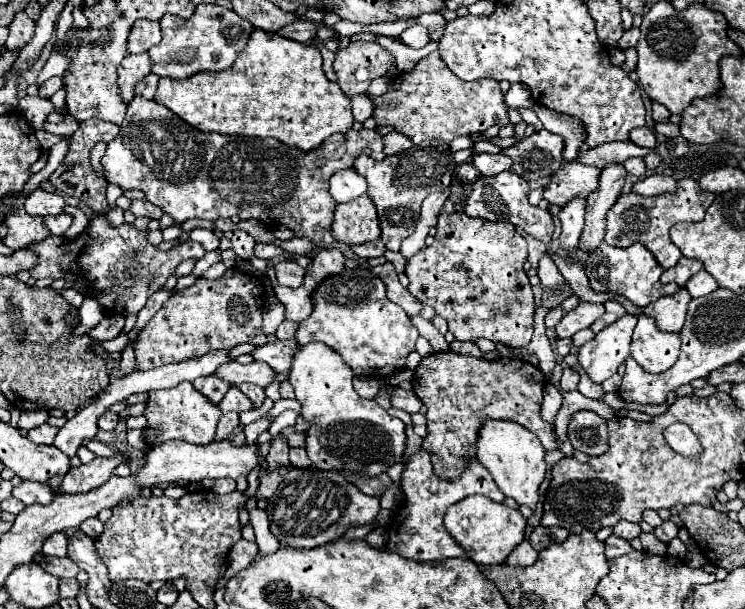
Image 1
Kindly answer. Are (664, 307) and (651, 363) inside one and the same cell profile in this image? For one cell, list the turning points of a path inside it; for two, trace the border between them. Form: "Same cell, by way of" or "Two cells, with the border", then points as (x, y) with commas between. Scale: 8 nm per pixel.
Two cells, with the border (641, 314), (645, 314), (645, 316), (650, 316), (652, 319), (655, 319), (657, 326), (661, 330), (679, 333)

